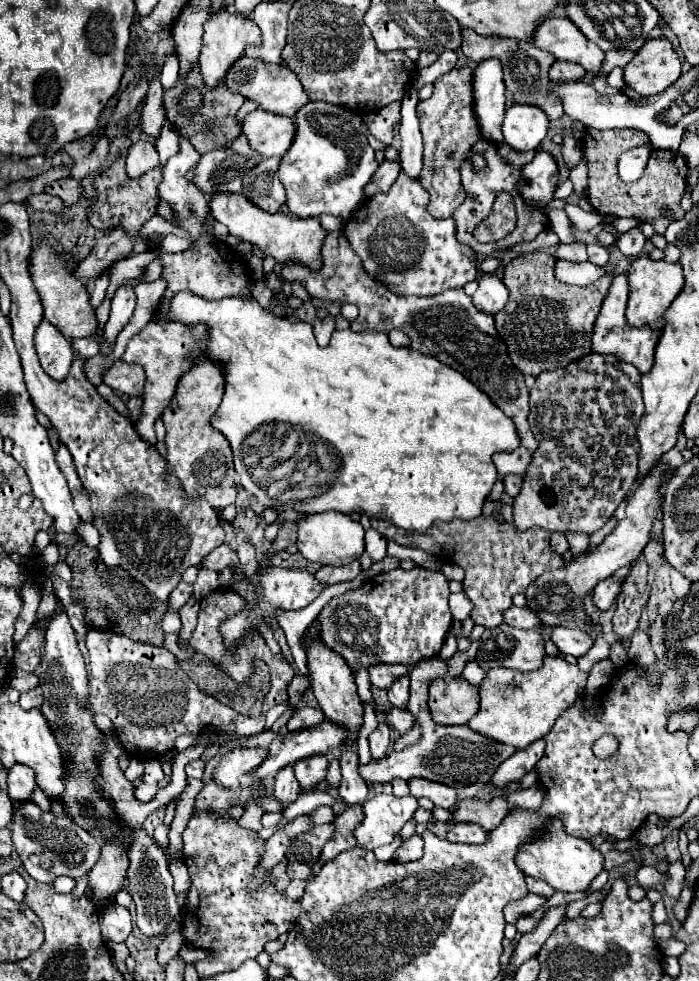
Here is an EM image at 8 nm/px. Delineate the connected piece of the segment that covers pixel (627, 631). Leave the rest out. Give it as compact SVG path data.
M638 559L630 573L624 579L622 593L616 601L616 615L614 615L614 633L622 641L630 641L632 633L638 629L640 613L646 607L650 597L648 587L648 563L644 559Z

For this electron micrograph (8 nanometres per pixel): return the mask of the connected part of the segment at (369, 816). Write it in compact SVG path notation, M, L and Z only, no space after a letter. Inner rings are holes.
M374 795L362 805L364 821L354 829L354 839L362 849L376 849L380 845L392 843L394 833L400 831L408 819L412 819L418 803L412 795Z

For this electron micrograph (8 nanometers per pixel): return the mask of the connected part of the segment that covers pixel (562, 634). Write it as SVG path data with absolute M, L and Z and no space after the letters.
M564 627L552 629L552 641L556 643L556 647L562 655L570 655L570 657L582 657L594 645L594 639L590 635L586 635L584 631L564 629Z

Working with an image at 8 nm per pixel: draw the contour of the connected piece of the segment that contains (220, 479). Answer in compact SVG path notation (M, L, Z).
M200 359L182 375L174 401L164 409L162 421L166 427L166 447L170 471L182 481L190 499L204 497L212 507L226 507L236 501L236 471L232 463L230 441L212 427L210 419L222 403L224 367L214 359Z

